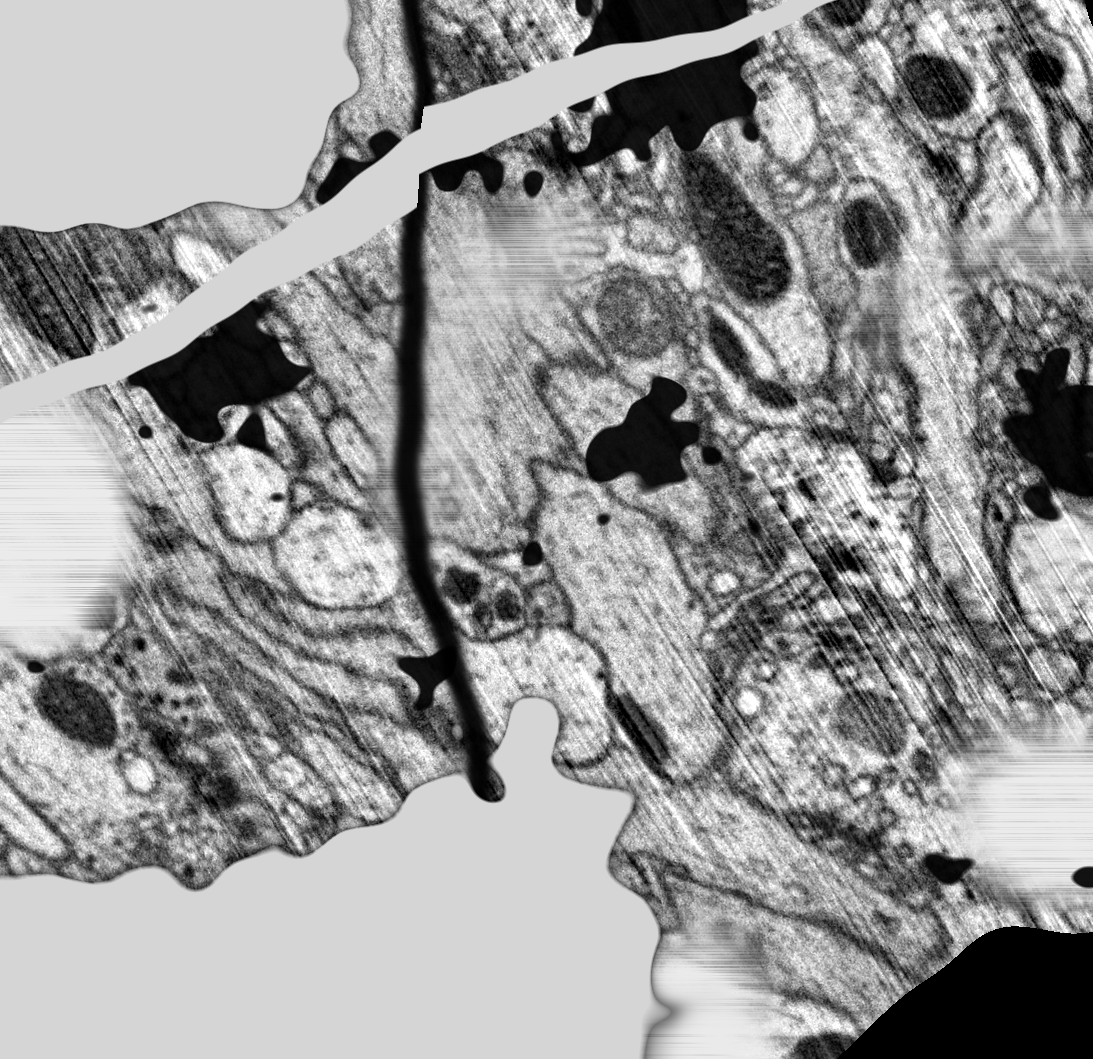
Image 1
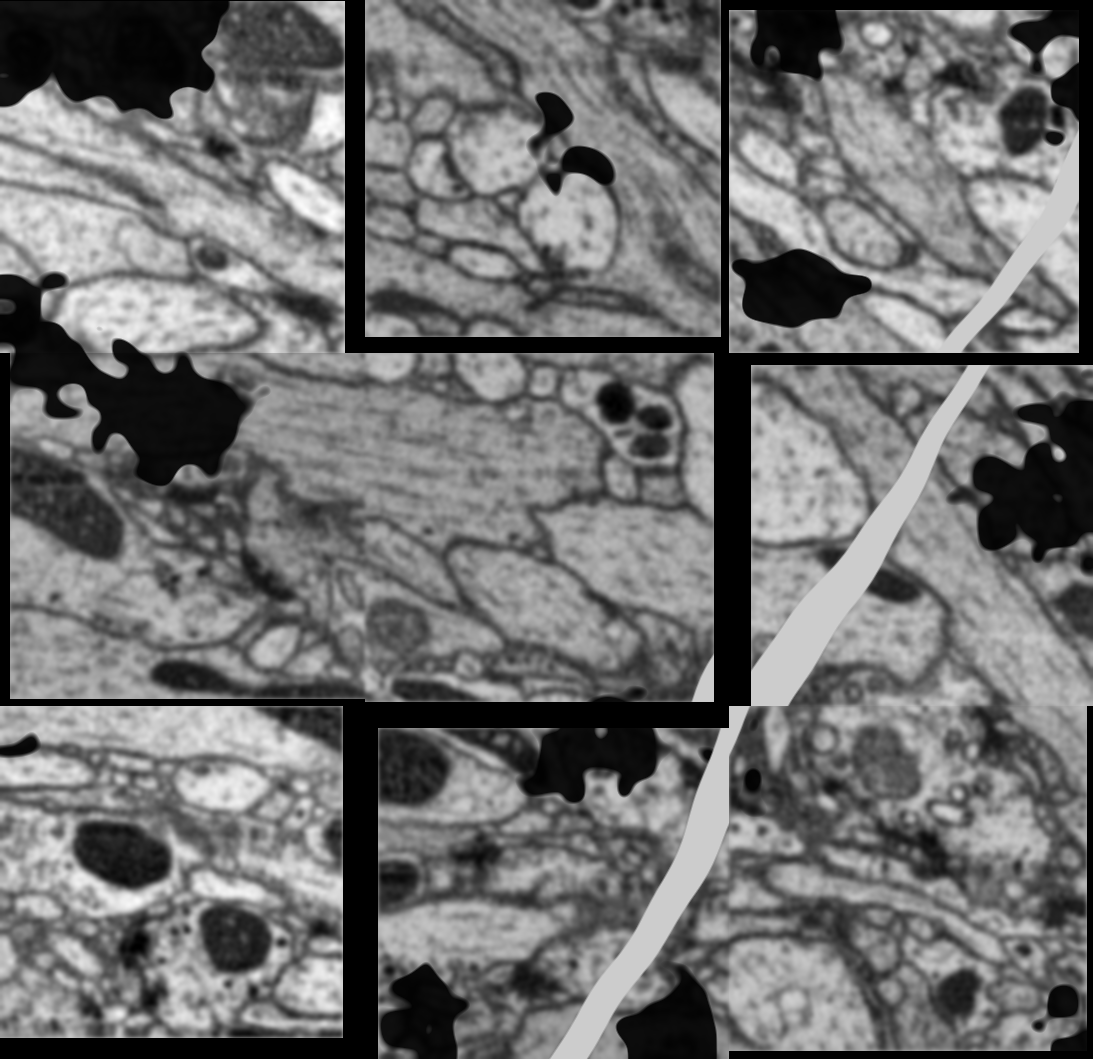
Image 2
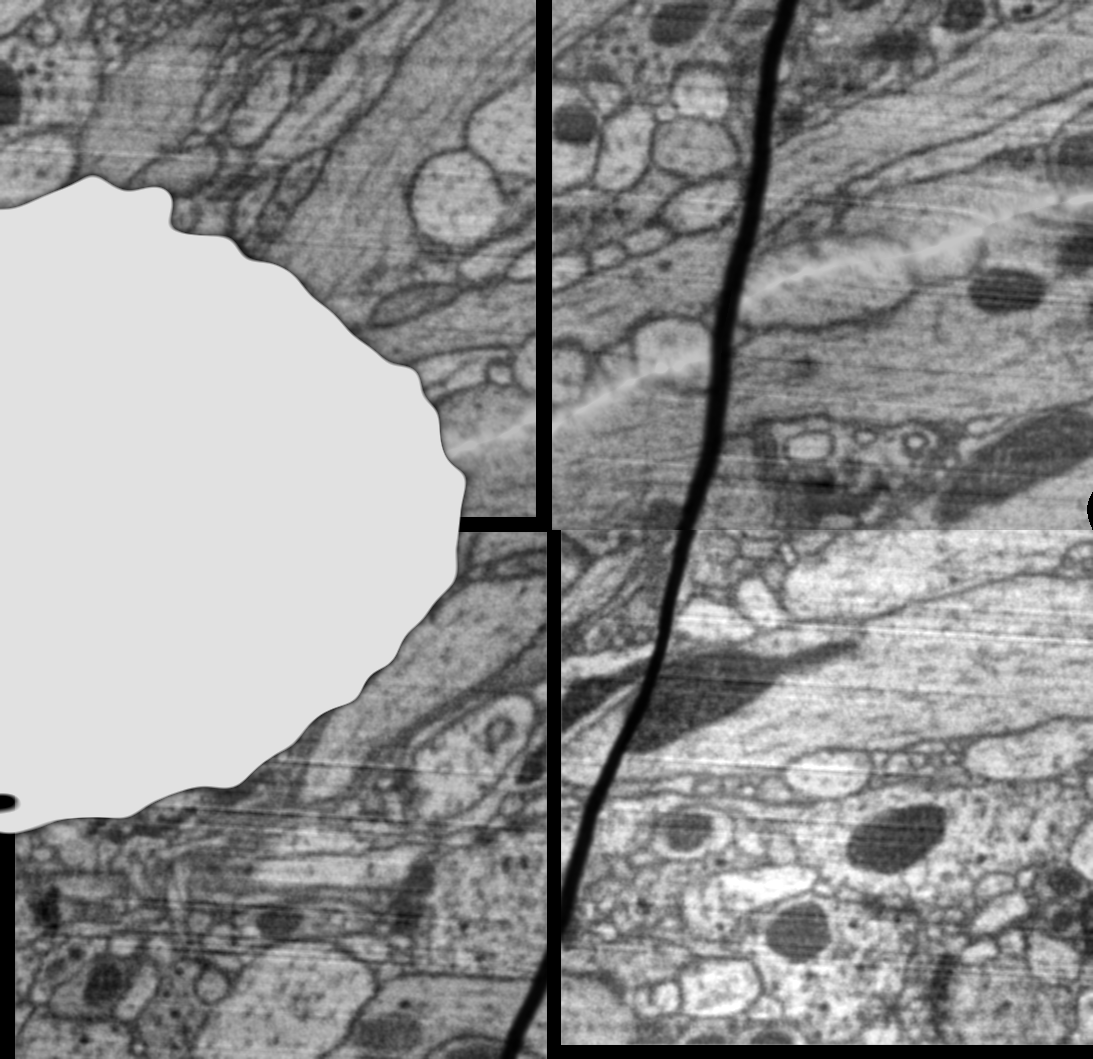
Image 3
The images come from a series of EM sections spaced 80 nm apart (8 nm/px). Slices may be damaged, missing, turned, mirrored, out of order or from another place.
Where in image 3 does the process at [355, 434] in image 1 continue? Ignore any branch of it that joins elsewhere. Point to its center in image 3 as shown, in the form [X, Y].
[560, 271]

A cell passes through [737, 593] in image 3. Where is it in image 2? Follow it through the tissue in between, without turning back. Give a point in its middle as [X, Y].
[278, 644]

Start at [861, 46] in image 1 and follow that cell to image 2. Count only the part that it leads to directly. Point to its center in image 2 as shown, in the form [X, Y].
[205, 883]

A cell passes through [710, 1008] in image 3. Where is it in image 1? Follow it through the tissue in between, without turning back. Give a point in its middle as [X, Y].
[1009, 181]

